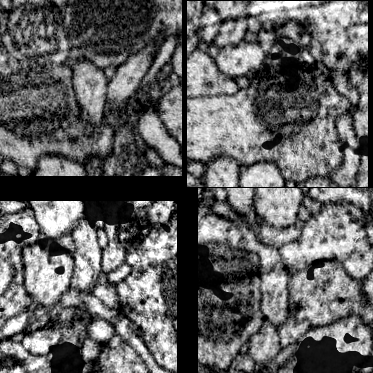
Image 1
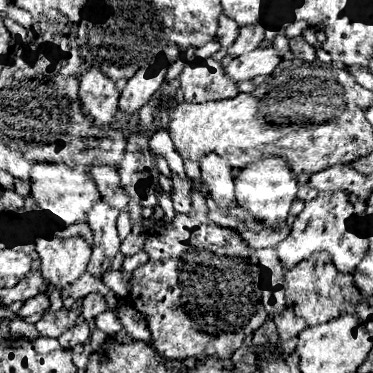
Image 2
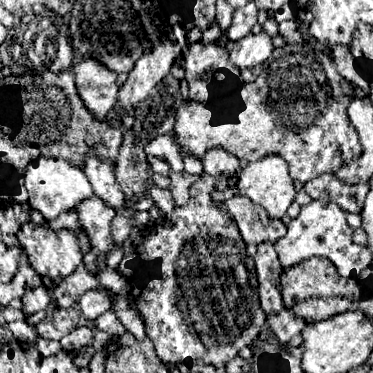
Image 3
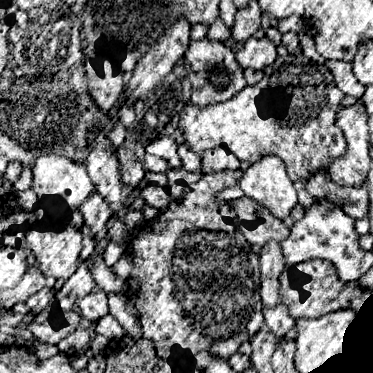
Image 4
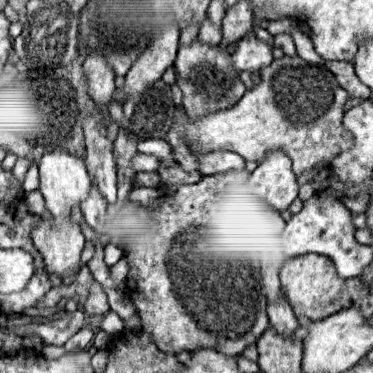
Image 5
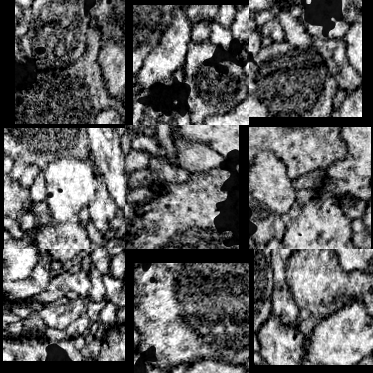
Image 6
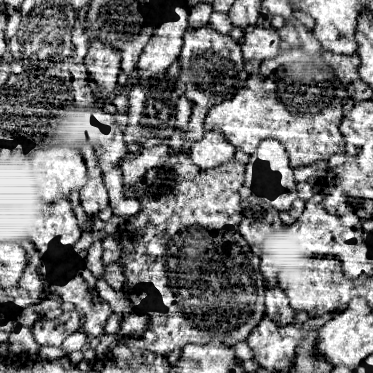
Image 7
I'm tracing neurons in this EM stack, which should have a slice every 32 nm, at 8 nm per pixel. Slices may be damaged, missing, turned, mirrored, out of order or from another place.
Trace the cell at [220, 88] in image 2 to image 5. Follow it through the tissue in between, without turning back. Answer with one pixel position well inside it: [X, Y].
[205, 74]

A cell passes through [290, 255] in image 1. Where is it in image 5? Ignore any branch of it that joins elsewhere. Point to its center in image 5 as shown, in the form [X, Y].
[323, 226]

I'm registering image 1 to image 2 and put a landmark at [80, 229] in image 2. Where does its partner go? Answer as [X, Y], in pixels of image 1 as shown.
[65, 238]

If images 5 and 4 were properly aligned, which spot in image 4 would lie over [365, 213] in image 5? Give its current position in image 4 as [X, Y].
[370, 221]

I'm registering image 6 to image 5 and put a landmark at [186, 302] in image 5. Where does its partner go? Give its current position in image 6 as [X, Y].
[189, 317]

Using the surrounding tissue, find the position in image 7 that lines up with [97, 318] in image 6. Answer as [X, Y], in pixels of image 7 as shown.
[98, 331]

